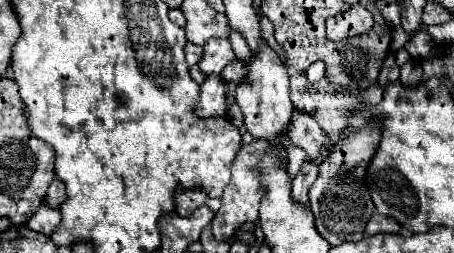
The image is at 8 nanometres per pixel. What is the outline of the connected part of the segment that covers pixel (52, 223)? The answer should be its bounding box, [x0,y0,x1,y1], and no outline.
[27,203,61,235]

